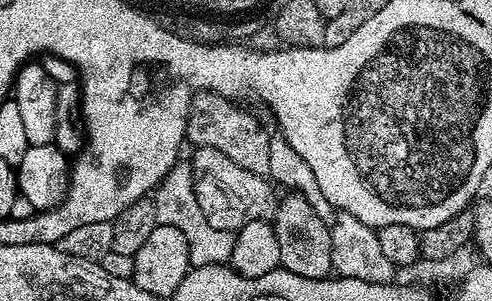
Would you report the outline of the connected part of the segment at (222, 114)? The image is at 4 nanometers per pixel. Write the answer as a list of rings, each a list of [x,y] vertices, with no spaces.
[[[200,91],[191,99],[191,110],[187,116],[188,142],[192,141],[195,147],[213,147],[221,151],[221,155],[229,155],[237,167],[245,167],[245,171],[253,171],[253,175],[267,177],[269,174],[269,147],[271,146],[272,134],[263,130],[263,125],[247,109],[242,109],[242,104],[236,103],[230,97],[223,97],[214,91]]]

